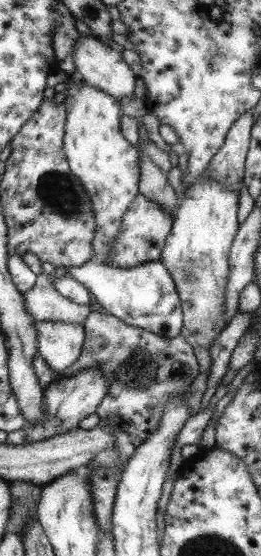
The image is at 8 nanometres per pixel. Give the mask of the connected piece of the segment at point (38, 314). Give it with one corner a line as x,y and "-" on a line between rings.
43,272
36,275
34,286
22,294
27,314
35,322
61,321
82,325
91,312
89,304
78,305
56,293
49,277

